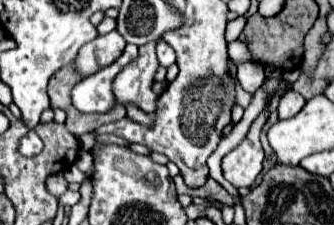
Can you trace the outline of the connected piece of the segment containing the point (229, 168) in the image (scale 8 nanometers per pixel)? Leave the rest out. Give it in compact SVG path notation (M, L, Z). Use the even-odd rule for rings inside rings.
M276 93L270 95L265 108L252 123L244 141L238 147L234 147L228 155L224 155L224 159L222 159L224 179L230 181L236 189L252 187L254 179L262 171L264 151L262 151L262 145L260 145L260 134L269 117L269 105L275 95Z

